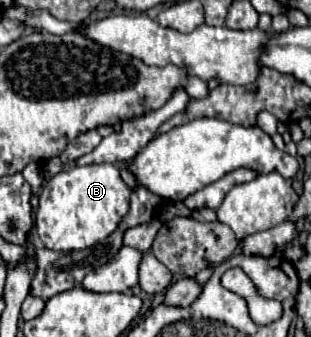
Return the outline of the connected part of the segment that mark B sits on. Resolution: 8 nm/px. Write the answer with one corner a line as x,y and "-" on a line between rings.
115,164
73,166
49,178
39,196
35,230
49,250
73,252
85,250
105,240
129,210
129,188
119,176

